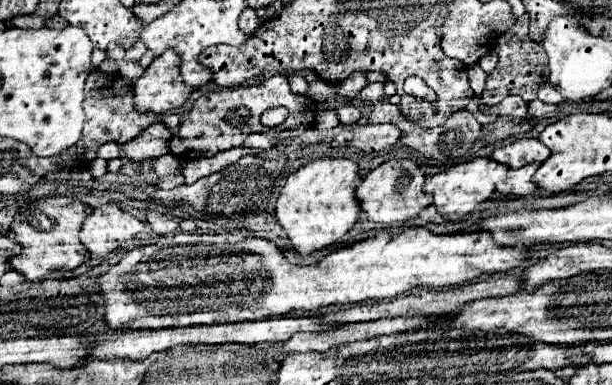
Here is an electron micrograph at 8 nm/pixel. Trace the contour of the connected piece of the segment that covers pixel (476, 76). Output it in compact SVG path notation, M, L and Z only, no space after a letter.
M475 63L475 65L471 65L469 69L467 69L467 73L469 73L469 81L471 81L471 89L475 91L475 95L481 95L481 91L483 91L483 87L485 87L485 79L487 79L487 73Z

